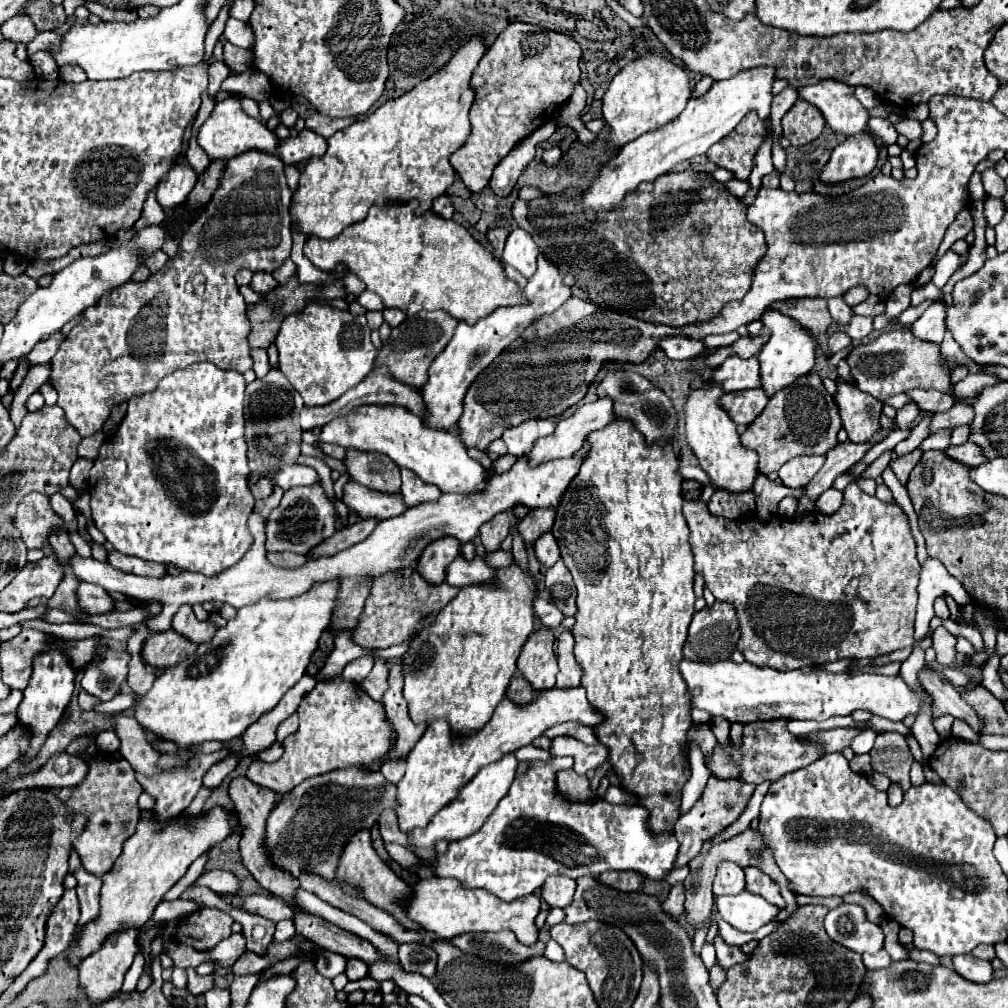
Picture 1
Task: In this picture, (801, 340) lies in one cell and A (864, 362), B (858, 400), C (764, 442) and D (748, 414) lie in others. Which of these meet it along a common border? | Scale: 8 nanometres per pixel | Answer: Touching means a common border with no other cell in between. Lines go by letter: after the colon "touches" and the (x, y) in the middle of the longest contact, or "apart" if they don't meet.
A: apart
B: apart
C: touches (789, 385)
D: touches (765, 391)

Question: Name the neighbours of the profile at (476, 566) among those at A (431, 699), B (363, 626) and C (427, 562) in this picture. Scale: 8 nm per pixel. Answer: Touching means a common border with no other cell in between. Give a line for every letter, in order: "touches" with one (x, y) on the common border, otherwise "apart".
A: touches (479, 582)
B: touches (451, 585)
C: touches (447, 565)

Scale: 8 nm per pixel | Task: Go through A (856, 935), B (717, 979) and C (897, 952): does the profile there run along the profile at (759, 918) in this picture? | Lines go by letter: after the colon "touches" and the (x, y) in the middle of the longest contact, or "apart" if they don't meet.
A: apart
B: apart
C: apart

